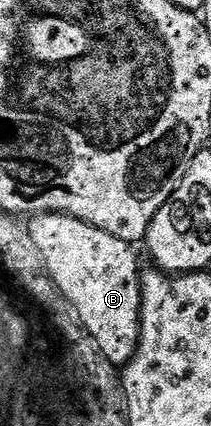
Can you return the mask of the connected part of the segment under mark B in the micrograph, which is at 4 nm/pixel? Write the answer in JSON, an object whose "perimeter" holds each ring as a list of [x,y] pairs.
{"perimeter":[[[42,213],[32,218],[27,228],[55,287],[68,299],[81,326],[99,343],[99,351],[115,366],[128,365],[141,334],[142,270],[137,269],[136,248],[62,213]]]}

